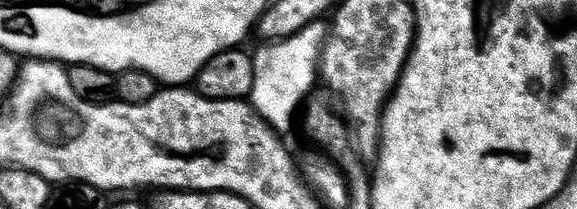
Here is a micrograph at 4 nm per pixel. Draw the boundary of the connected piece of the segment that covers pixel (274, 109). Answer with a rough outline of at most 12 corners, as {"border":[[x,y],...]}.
{"border":[[319,20],[253,51],[255,110],[279,135],[320,78]]}

